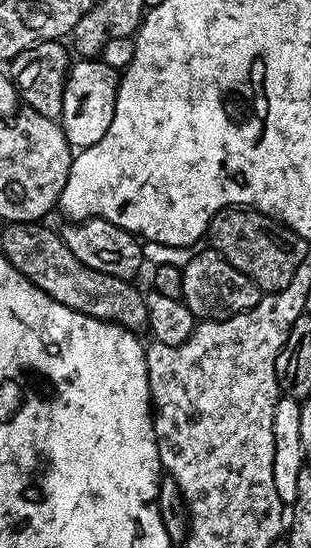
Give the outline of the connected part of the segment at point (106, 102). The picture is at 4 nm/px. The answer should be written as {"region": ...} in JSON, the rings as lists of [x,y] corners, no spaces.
{"region":[[[79,59],[70,66],[58,120],[72,150],[93,147],[93,143],[97,143],[97,139],[101,139],[101,135],[109,131],[111,111],[117,103],[120,76],[120,70],[106,65],[101,59]]]}

